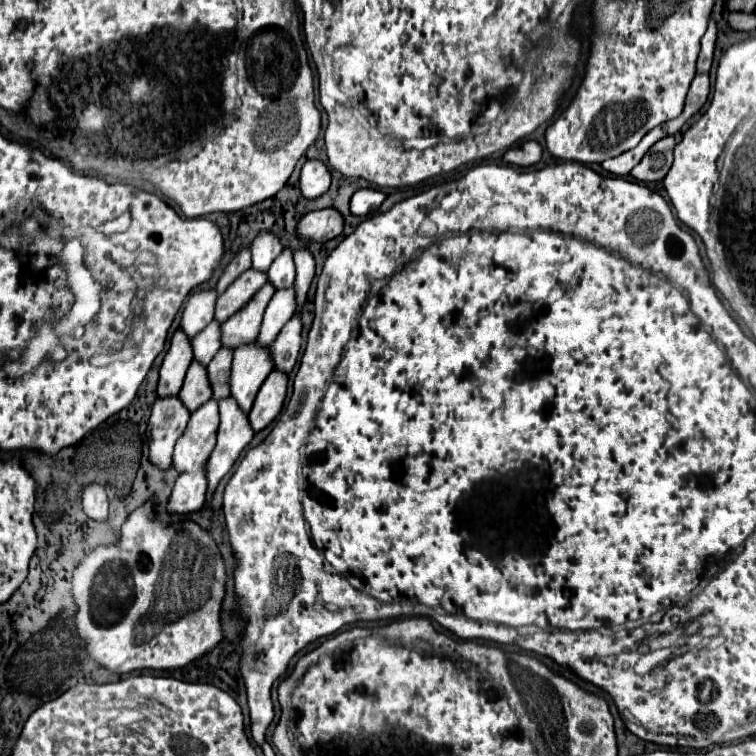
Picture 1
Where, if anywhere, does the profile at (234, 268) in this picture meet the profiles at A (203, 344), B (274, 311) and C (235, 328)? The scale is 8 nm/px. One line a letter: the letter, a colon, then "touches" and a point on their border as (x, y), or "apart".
A: apart
B: apart
C: apart

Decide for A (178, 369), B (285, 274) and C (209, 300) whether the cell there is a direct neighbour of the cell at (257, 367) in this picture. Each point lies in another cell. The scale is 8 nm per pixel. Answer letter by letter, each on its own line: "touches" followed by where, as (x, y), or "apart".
A: apart
B: apart
C: apart

